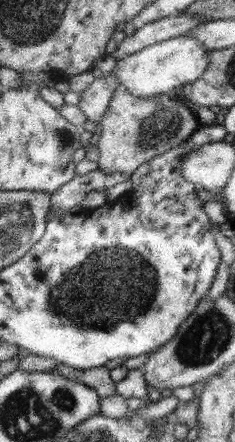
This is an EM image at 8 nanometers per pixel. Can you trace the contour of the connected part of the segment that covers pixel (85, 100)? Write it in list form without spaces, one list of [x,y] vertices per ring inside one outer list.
[[[111,72],[108,76],[93,78],[86,90],[79,93],[80,101],[77,106],[88,120],[100,122],[109,102],[112,101],[112,94],[117,84],[116,74]]]

